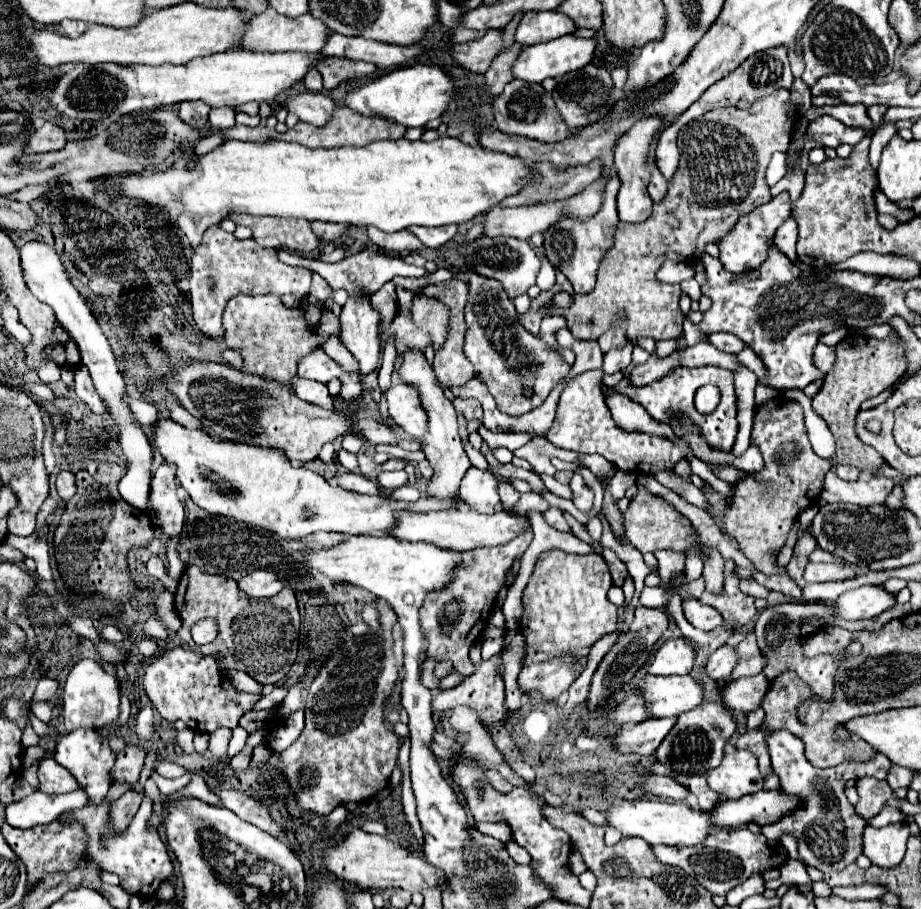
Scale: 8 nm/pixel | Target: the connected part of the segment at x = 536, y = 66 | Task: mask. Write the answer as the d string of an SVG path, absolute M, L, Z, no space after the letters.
M574 34L560 36L558 40L550 40L550 44L536 44L536 46L526 46L514 64L512 72L516 78L522 78L526 82L542 82L546 78L560 78L568 72L582 70L588 66L596 56L596 40L594 38L578 38Z

